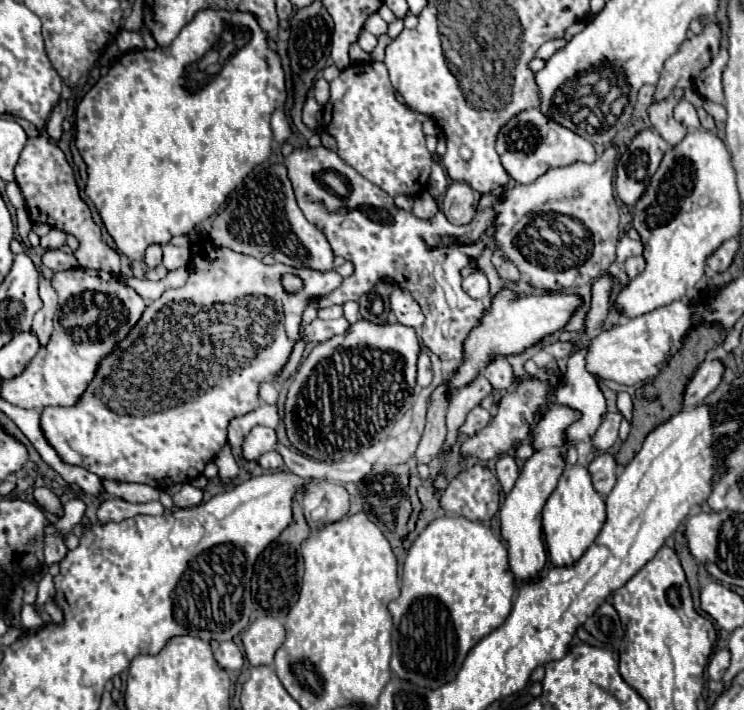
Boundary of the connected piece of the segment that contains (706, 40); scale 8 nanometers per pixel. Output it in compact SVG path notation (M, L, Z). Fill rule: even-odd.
M707 24L705 30L691 40L685 40L677 54L673 54L659 76L659 82L655 86L653 102L665 100L675 88L687 88L691 86L693 78L699 76L699 72L711 62L711 58L717 54L721 44L721 30L719 26Z

